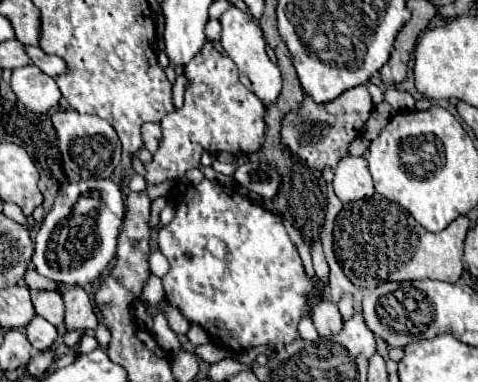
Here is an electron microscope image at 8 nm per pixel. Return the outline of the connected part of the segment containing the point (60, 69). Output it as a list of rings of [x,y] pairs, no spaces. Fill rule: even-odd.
[[[28,47],[28,55],[32,55],[34,63],[48,75],[52,77],[58,77],[62,73],[68,71],[66,67],[66,61],[62,57],[56,57],[56,55],[46,55],[40,47]]]

